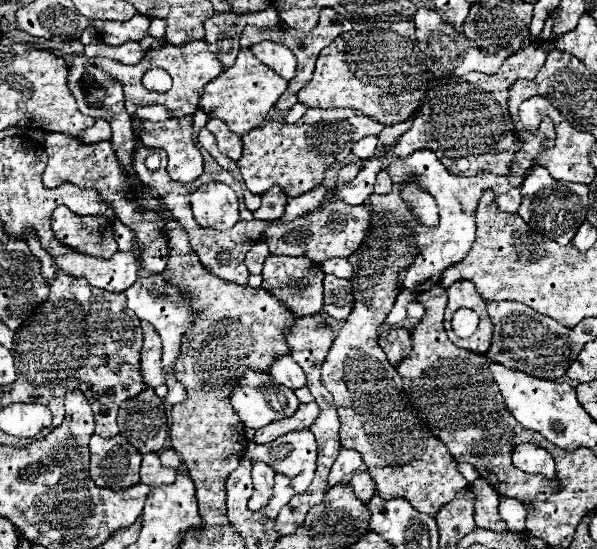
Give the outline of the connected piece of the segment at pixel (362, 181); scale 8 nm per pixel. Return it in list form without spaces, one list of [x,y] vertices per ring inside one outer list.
[[[381,155],[381,157],[371,157],[365,161],[363,169],[359,171],[359,175],[349,181],[347,185],[343,185],[341,189],[337,189],[337,195],[351,203],[351,205],[361,205],[369,199],[369,195],[373,193],[373,185],[375,185],[375,177],[377,173],[387,165],[389,157],[387,155]]]

